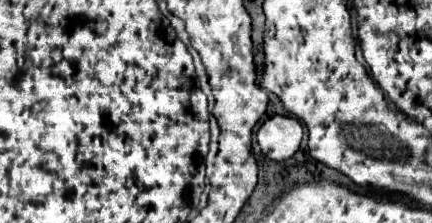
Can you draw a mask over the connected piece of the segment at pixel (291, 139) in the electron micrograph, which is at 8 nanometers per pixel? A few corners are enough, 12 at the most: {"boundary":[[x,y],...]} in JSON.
{"boundary":[[271,116],[259,132],[261,152],[289,160],[303,126],[293,116]]}

